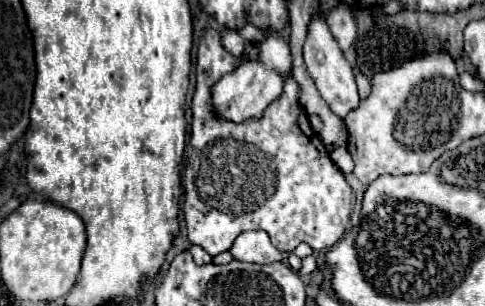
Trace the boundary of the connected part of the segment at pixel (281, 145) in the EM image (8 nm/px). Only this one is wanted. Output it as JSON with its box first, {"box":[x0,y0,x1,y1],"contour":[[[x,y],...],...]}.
{"box":[182,28,354,256],"contour":[[[208,28],[204,32],[198,42],[192,136],[182,176],[188,240],[202,246],[210,256],[230,250],[236,236],[246,230],[268,232],[272,244],[282,252],[292,252],[300,242],[310,244],[316,252],[332,248],[348,228],[354,208],[352,188],[330,154],[326,156],[320,136],[302,112],[292,74],[286,76],[282,96],[268,104],[258,120],[234,124],[222,120],[210,104],[210,88],[240,62],[242,56],[232,56],[222,48],[218,30]]]}

